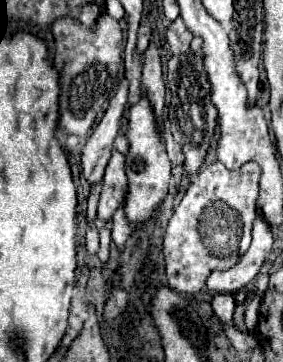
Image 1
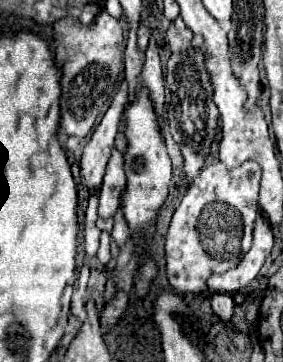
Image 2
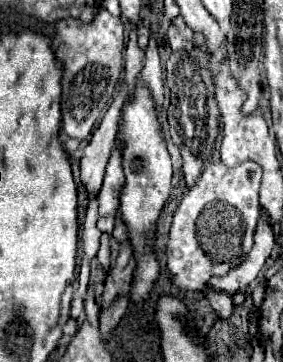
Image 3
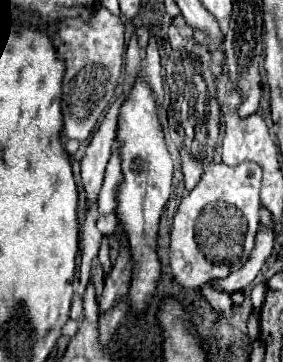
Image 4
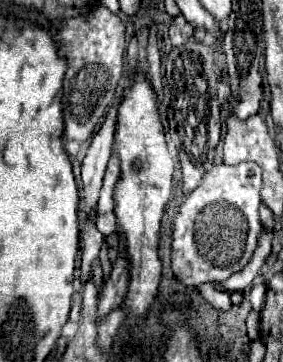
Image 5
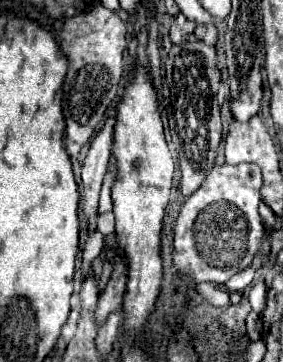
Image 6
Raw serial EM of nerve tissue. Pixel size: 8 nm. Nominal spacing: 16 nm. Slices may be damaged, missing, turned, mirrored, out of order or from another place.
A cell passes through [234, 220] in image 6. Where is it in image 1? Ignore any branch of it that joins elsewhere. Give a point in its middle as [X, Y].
[212, 229]

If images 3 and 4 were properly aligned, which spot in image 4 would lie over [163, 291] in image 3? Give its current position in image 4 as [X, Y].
[163, 291]

